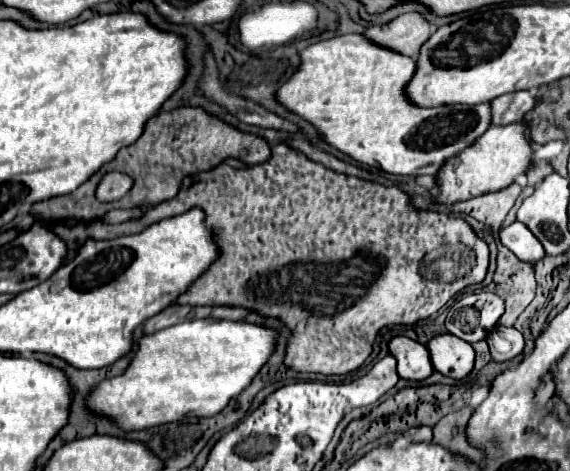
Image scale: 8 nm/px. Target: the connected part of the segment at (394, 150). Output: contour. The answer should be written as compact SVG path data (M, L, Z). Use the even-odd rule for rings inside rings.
M344 34L304 48L298 70L278 88L276 100L292 114L310 122L330 148L340 150L364 166L374 166L394 176L434 176L446 158L462 152L466 144L474 144L474 140L488 130L490 106L456 104L446 108L414 108L414 104L402 96L402 88L410 76L414 76L412 58L370 44L362 34Z

